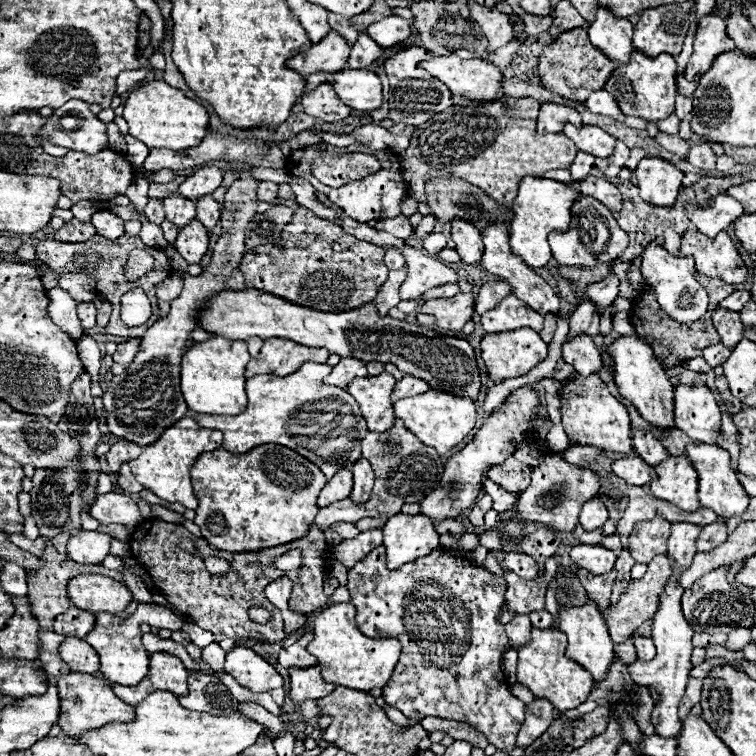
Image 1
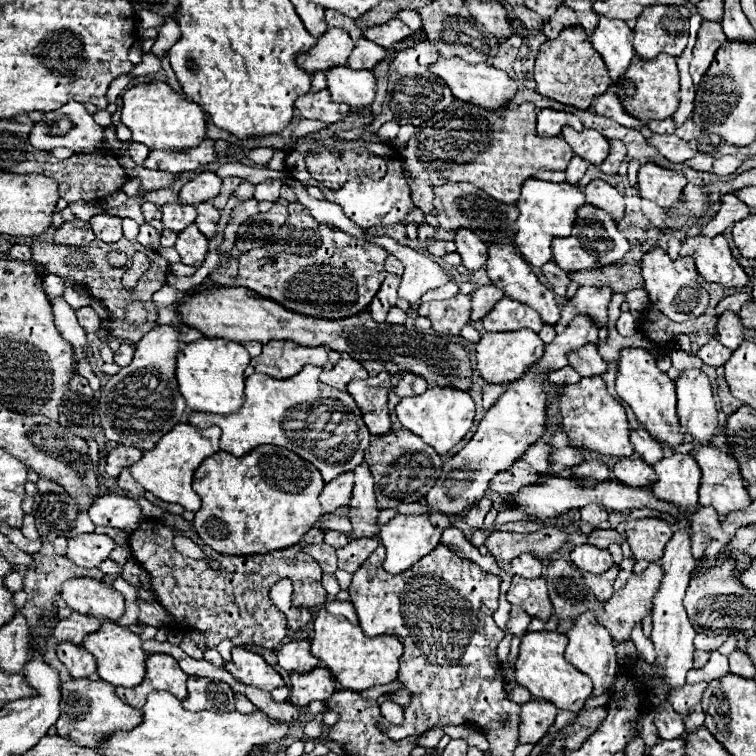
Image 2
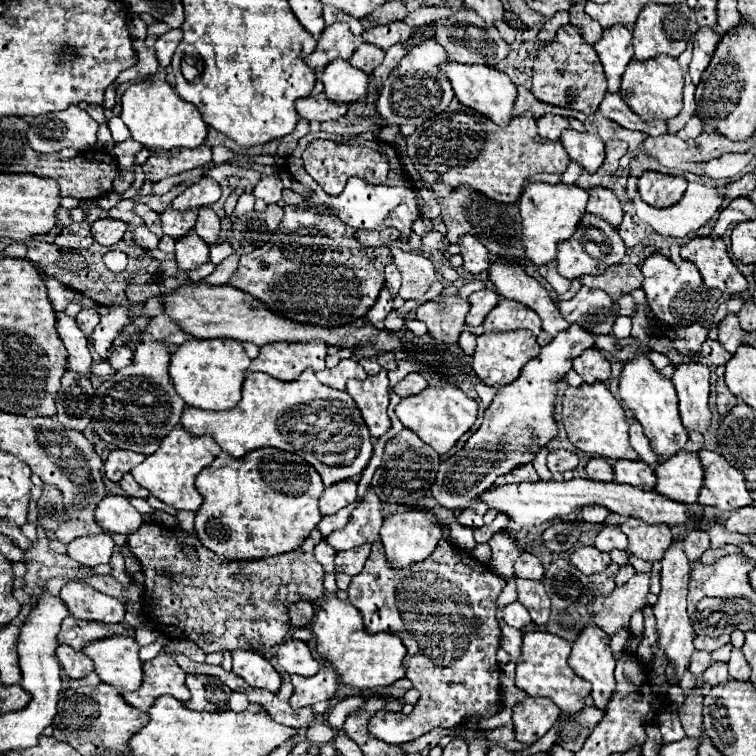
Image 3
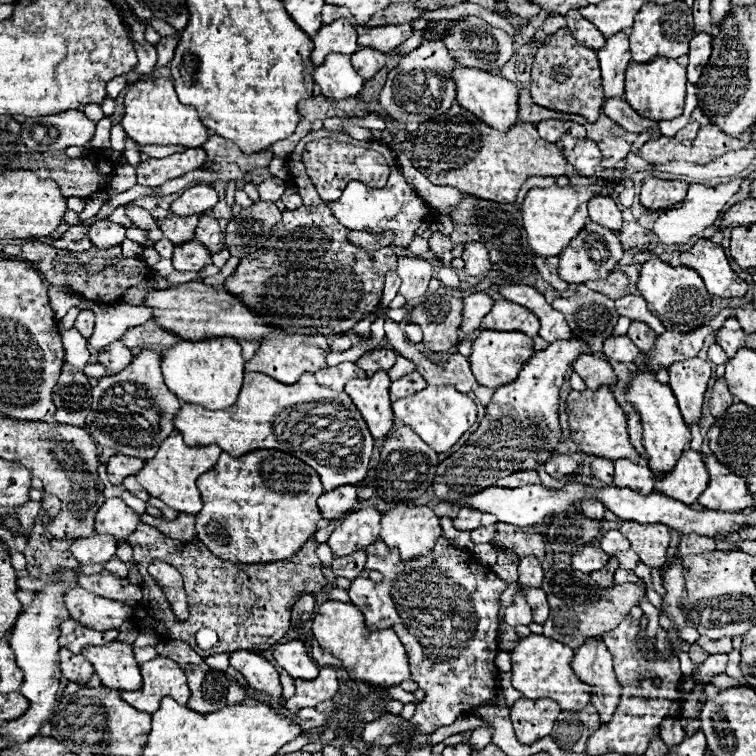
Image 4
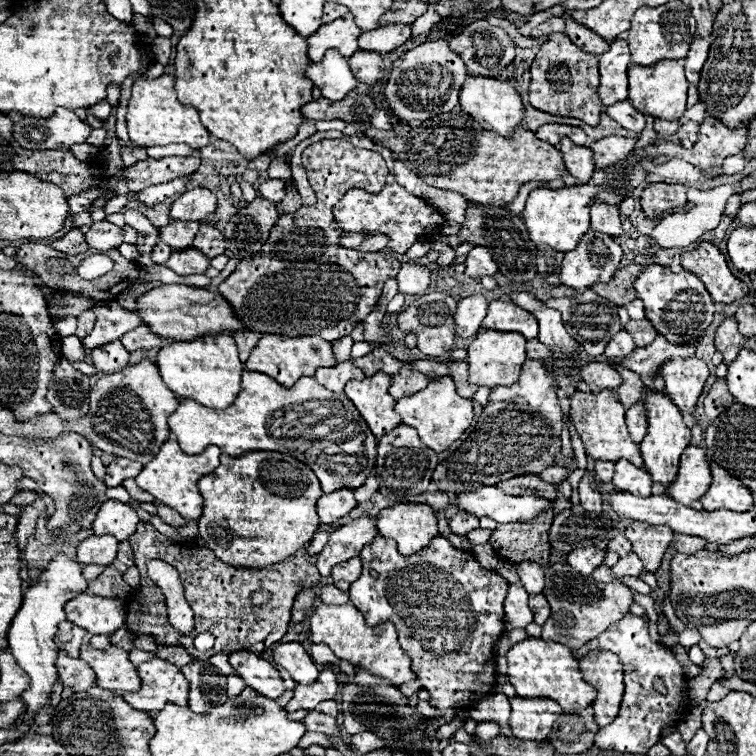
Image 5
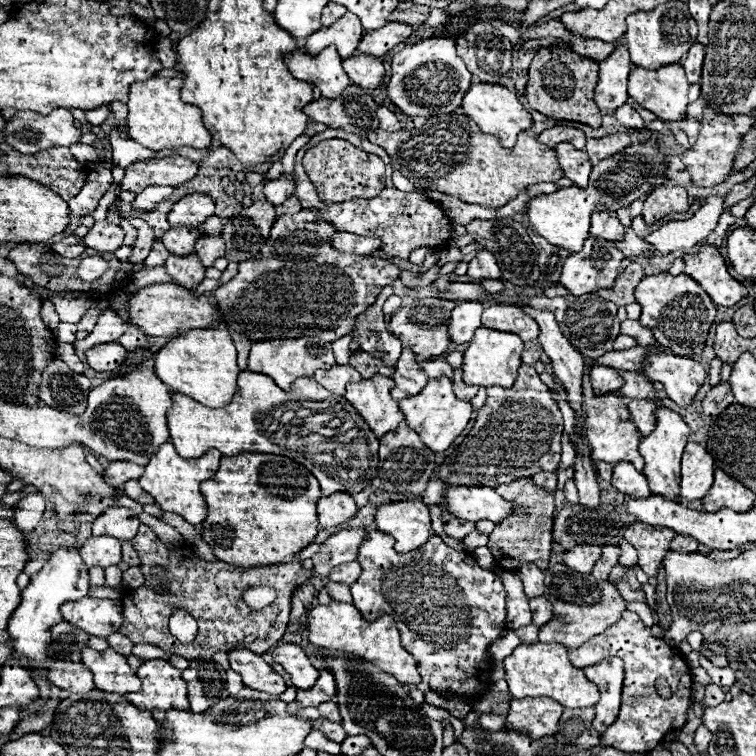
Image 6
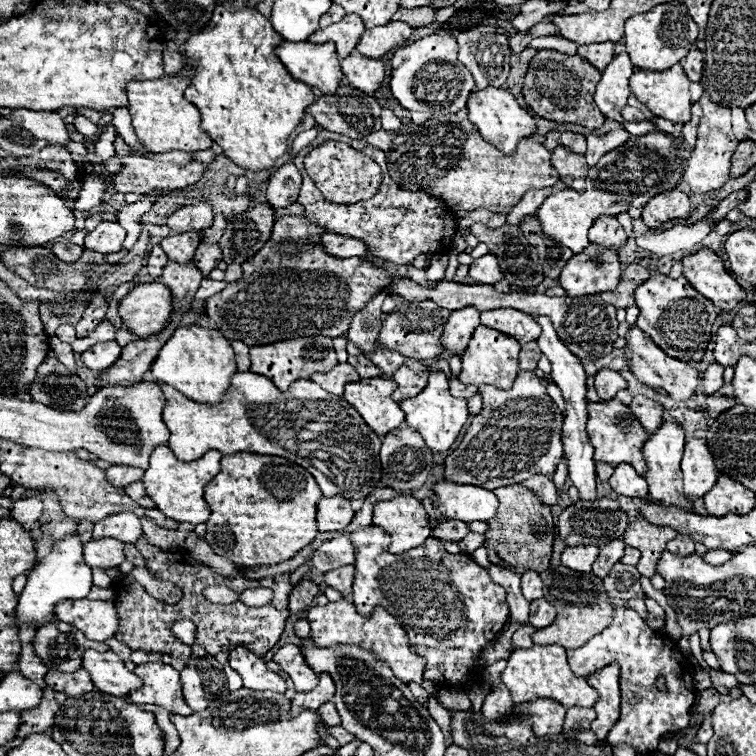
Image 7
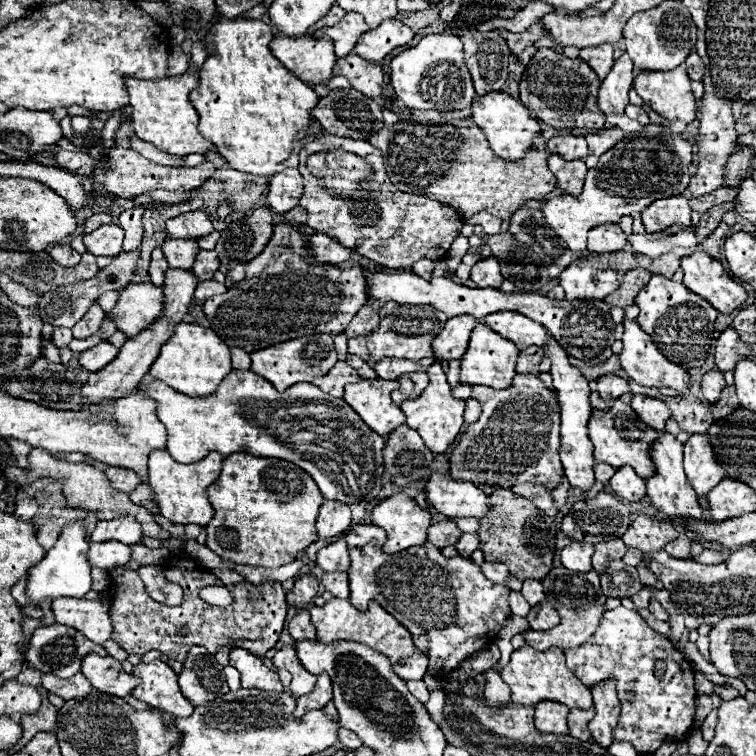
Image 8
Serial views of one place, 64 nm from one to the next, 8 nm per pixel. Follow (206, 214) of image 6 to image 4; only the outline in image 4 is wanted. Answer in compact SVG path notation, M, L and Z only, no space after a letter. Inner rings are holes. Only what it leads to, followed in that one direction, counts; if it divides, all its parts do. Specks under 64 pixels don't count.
M198 184L188 188L180 198L176 198L170 206L170 210L178 216L190 216L190 214L204 214L206 210L212 210L218 202L218 192L212 184Z

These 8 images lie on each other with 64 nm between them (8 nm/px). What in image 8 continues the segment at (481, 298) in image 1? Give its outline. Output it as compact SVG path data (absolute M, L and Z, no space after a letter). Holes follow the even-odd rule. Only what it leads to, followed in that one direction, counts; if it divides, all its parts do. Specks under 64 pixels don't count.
M454 316L448 318L444 330L438 334L438 338L434 340L434 354L440 360L460 360L468 348L468 338L470 332L476 326L476 318L474 316Z

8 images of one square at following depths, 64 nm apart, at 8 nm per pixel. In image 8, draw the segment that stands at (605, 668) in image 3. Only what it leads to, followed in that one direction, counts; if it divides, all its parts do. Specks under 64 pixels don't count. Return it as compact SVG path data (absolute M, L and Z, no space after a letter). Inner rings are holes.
M610 678L604 680L602 684L596 684L592 688L592 694L594 694L596 716L588 724L588 730L592 732L592 738L596 740L598 746L608 748L612 744L612 730L616 728L620 716L620 700L614 680Z

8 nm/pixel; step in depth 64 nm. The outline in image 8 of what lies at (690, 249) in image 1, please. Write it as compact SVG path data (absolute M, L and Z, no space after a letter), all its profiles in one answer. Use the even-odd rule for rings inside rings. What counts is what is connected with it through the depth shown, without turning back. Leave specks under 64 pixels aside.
M694 252L692 256L684 256L680 264L682 264L682 268L684 268L684 284L686 284L694 294L698 294L698 296L702 296L704 300L708 300L708 302L710 302L718 312L722 312L722 314L734 312L734 310L748 298L748 296L746 296L746 290L744 290L740 284L736 284L736 282L726 274L726 270L722 268L722 264L720 264L718 258L706 254L706 252Z

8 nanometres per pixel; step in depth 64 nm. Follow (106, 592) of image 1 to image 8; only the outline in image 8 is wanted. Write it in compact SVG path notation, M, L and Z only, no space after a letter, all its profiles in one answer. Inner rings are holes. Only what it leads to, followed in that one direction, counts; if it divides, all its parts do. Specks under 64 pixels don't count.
M54 600L52 612L58 624L76 628L88 640L104 644L112 636L112 620L108 614L110 606L100 600Z

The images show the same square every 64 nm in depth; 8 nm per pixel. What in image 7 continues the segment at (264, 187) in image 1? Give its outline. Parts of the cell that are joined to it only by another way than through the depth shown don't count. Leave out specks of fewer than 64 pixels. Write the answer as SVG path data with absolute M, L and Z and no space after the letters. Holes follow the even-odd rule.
M314 126L314 128L310 128L310 130L304 130L294 142L292 142L292 150L290 150L290 158L294 158L296 156L296 152L302 148L302 146L308 146L314 138L316 138L316 134L321 131L320 126ZM292 162L280 166L268 180L266 186L266 198L272 208L286 208L288 204L296 202L298 192L300 192L300 172Z

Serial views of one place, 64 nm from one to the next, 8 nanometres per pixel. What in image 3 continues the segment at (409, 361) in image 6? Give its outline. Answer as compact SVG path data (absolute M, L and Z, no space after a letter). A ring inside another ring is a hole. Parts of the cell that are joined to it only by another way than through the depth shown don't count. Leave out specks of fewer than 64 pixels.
M412 372L412 374L408 374L402 382L398 382L398 384L394 386L394 392L396 392L398 396L406 398L406 396L414 396L414 394L422 392L426 386L428 386L426 378L424 378L422 374L418 374L418 372Z

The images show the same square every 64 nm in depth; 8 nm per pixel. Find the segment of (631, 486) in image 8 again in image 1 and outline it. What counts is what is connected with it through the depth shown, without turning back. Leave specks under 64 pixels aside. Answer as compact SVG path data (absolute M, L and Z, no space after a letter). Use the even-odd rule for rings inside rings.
M634 456L634 458L622 458L622 460L614 460L612 462L612 472L616 476L620 476L622 480L626 480L628 484L636 484L636 486L648 486L656 472L652 466L648 466L642 458Z

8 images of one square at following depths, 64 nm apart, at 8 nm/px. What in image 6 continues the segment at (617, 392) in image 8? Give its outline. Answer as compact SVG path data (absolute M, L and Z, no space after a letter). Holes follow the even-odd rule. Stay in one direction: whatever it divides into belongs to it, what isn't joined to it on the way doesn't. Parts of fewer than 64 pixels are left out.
M592 366L590 368L590 382L594 388L594 394L606 394L606 392L616 392L624 386L622 376L608 366Z

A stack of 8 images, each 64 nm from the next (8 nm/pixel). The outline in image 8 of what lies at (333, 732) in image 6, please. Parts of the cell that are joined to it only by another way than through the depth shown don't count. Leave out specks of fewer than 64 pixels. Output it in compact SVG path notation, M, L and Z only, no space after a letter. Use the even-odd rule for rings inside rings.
M340 728L338 730L338 740L346 746L346 748L350 748L350 750L356 750L356 748L360 748L362 746L362 742L358 740L358 736L354 734L354 732L350 732L350 730L344 730L344 728Z

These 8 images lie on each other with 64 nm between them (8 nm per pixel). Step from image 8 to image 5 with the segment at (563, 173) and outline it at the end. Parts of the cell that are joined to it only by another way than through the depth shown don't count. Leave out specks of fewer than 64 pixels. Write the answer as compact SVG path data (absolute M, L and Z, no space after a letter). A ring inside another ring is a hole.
M562 138L560 140L560 152L562 152L562 158L564 158L568 172L574 178L578 178L582 184L586 184L590 180L590 176L594 174L594 168L596 168L592 148L578 146L570 138Z

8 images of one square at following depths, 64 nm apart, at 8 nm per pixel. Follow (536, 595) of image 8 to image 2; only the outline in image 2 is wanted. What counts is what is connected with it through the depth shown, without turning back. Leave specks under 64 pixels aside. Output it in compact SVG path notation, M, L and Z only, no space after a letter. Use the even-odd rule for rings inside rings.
M522 554L518 558L514 558L510 562L510 570L516 574L516 576L522 576L522 578L538 578L542 574L542 562L536 560L534 556L530 554Z

